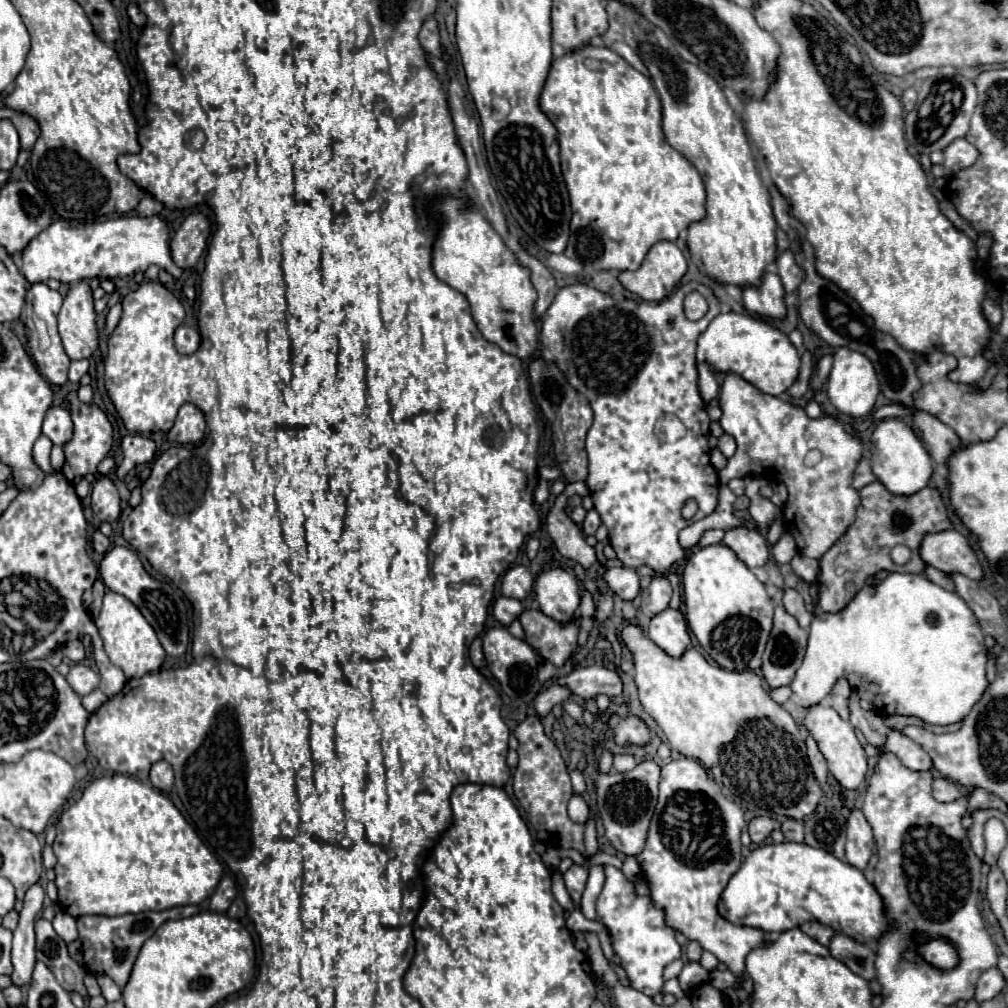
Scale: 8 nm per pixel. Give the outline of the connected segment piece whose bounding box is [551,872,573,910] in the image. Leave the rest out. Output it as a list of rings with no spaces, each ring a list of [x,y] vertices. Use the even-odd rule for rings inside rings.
[[[553,872],[551,882],[553,882],[551,890],[553,890],[555,900],[557,900],[563,908],[573,910],[573,906],[571,906],[571,896],[569,896],[569,894],[567,894],[567,890],[565,890],[565,884],[563,884],[563,876],[561,876],[561,872]]]

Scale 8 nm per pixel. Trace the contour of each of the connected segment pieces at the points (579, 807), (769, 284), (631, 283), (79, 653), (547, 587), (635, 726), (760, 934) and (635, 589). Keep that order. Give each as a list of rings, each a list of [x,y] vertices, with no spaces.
[[[573,794],[571,800],[569,800],[569,806],[567,806],[567,812],[569,812],[569,818],[577,824],[583,824],[587,820],[587,814],[589,814],[589,808],[587,808],[587,802],[583,796],[579,794]]]
[[[767,272],[759,286],[743,288],[743,302],[749,312],[761,318],[783,320],[787,314],[785,290],[783,290],[781,278],[773,272]]]
[[[657,242],[645,256],[639,270],[625,270],[619,282],[643,300],[667,298],[687,272],[687,260],[675,242]]]
[[[71,640],[63,646],[63,654],[71,660],[71,662],[81,662],[85,658],[85,648],[81,644],[81,640]]]
[[[549,568],[535,580],[535,594],[543,614],[569,622],[579,606],[579,582],[563,568]]]
[[[613,716],[609,728],[613,730],[617,744],[647,744],[651,738],[645,722],[637,716],[627,716],[627,718]]]
[[[681,758],[681,760],[673,760],[673,762],[669,762],[669,764],[665,764],[663,768],[661,768],[661,784],[659,784],[659,802],[657,802],[657,808],[655,808],[655,816],[653,816],[653,820],[651,820],[651,828],[649,828],[649,838],[647,838],[647,844],[645,844],[645,850],[637,856],[637,860],[639,860],[639,864],[641,864],[641,870],[643,870],[643,874],[645,874],[645,878],[647,878],[647,882],[649,882],[649,888],[651,888],[651,898],[653,898],[653,902],[659,906],[659,908],[663,908],[665,910],[665,918],[667,918],[667,924],[671,926],[671,928],[675,928],[675,930],[679,930],[679,932],[683,932],[689,940],[695,940],[695,942],[699,942],[701,944],[701,948],[703,950],[709,950],[711,954],[715,954],[715,958],[719,960],[719,962],[723,962],[735,976],[737,976],[737,984],[735,984],[735,994],[739,996],[741,992],[743,992],[743,988],[741,988],[741,978],[745,976],[745,958],[747,958],[747,954],[751,952],[751,950],[755,950],[755,948],[759,948],[759,946],[765,946],[765,936],[767,936],[767,932],[763,932],[763,930],[759,930],[759,928],[751,928],[751,926],[737,926],[737,924],[731,924],[729,920],[725,920],[719,912],[717,912],[717,902],[719,902],[719,898],[721,898],[721,894],[723,894],[723,890],[727,888],[727,882],[731,880],[731,876],[741,868],[741,864],[743,864],[743,856],[741,856],[741,840],[739,840],[739,834],[741,834],[741,828],[743,828],[743,824],[745,824],[745,818],[743,818],[743,810],[735,804],[735,802],[731,802],[729,798],[725,798],[723,796],[723,792],[721,792],[721,788],[719,788],[719,794],[717,794],[717,782],[713,780],[713,778],[709,778],[709,774],[707,774],[707,770],[697,762],[697,760],[693,760],[693,758]]]
[[[613,566],[603,572],[605,586],[621,596],[623,600],[633,600],[639,594],[639,576],[633,568],[627,566]]]

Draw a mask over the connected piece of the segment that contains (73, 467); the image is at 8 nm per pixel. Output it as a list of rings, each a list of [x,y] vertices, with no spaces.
[[[69,392],[67,402],[69,402],[69,412],[71,412],[75,430],[73,430],[73,438],[63,446],[65,466],[61,468],[61,472],[65,474],[65,478],[71,484],[77,484],[83,476],[97,474],[97,464],[107,456],[107,452],[113,446],[113,428],[111,428],[109,418],[105,416],[105,412],[97,404],[83,404],[77,398],[77,392]]]

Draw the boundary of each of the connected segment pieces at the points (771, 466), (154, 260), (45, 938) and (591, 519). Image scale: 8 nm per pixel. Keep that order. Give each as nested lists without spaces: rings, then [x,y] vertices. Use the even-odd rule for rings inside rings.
[[[737,374],[725,376],[719,404],[723,410],[719,424],[737,442],[737,452],[729,458],[727,466],[719,470],[721,484],[745,476],[783,482],[789,490],[789,498],[783,506],[783,528],[795,538],[799,554],[819,560],[847,532],[851,522],[855,522],[855,510],[861,498],[851,486],[851,480],[861,458],[861,438],[845,432],[837,418],[809,418],[805,408],[763,394]],[[809,450],[821,452],[817,466],[805,466]]]
[[[139,216],[108,217],[100,222],[94,220],[91,224],[81,224],[75,220],[60,219],[54,221],[49,228],[45,228],[39,236],[35,236],[21,252],[21,272],[29,280],[29,284],[35,282],[47,282],[51,278],[71,284],[71,282],[81,282],[83,278],[115,278],[115,276],[133,276],[135,272],[145,272],[149,264],[157,264],[159,268],[167,270],[173,278],[178,279],[183,270],[179,270],[171,258],[169,242],[167,242],[167,224],[161,216],[149,216],[149,218],[139,218]]]
[[[39,918],[35,922],[35,934],[37,934],[37,960],[43,962],[57,978],[57,982],[67,992],[79,992],[83,998],[87,998],[87,990],[83,984],[85,970],[69,956],[67,944],[63,938],[57,936],[51,922],[45,918]]]
[[[589,510],[589,512],[587,512],[587,516],[585,516],[585,520],[583,520],[583,534],[585,534],[585,536],[595,534],[595,532],[597,532],[597,528],[599,528],[599,524],[601,524],[599,514],[597,514],[595,510]]]

